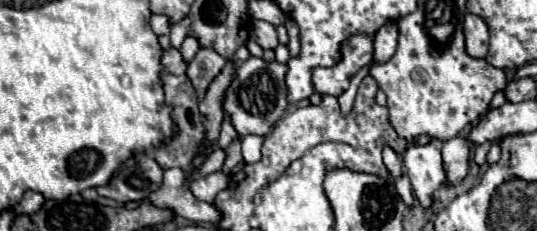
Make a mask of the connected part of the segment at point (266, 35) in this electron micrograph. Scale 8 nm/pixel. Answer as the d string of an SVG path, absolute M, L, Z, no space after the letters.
M252 21L252 37L254 41L264 49L276 49L280 45L278 41L278 33L276 33L276 27L266 23L266 21Z

